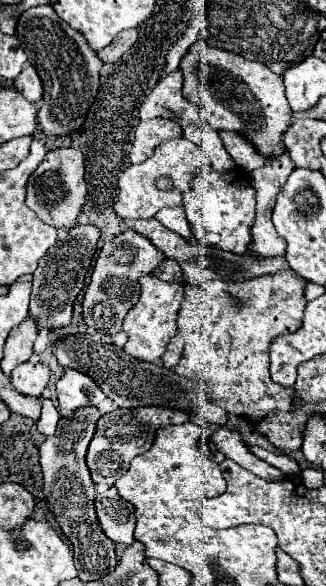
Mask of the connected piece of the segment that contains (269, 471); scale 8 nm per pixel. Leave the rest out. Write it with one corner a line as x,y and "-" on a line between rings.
219,428
213,434
213,444
217,446
217,450
221,454
225,454
227,458
231,458
233,462
237,462
239,466
243,466
245,470
257,474
259,478
263,478
263,480
285,480
285,474
279,468
275,468
275,466
271,466
271,464
255,458
247,450
245,442
241,440
241,436
237,432
227,430
227,428

